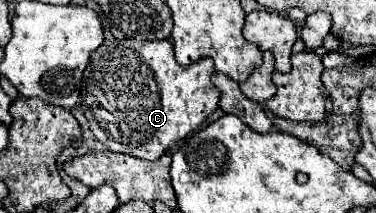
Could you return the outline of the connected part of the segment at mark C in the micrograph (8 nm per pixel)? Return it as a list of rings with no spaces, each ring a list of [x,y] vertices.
[[[168,39],[104,41],[88,61],[82,77],[80,109],[92,133],[100,133],[102,145],[146,161],[156,161],[176,141],[196,131],[216,111],[220,91],[210,81],[214,61],[202,57],[184,67],[174,59]]]

